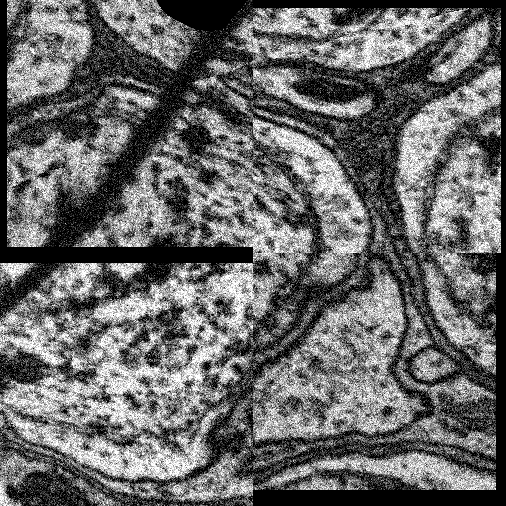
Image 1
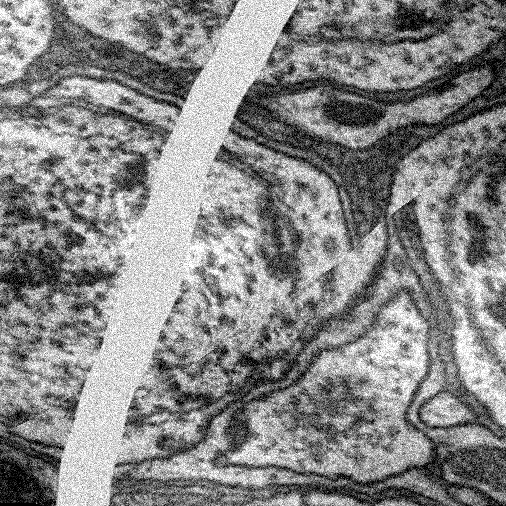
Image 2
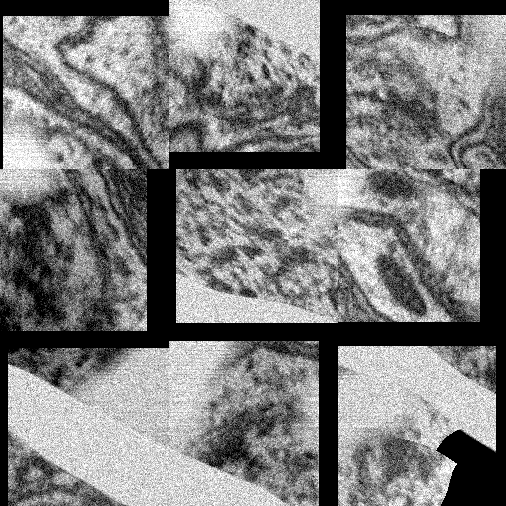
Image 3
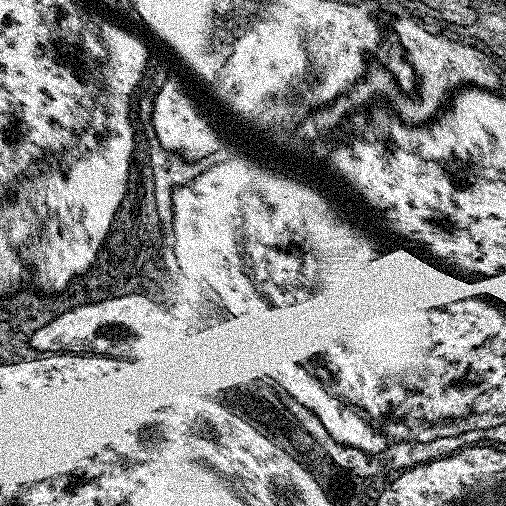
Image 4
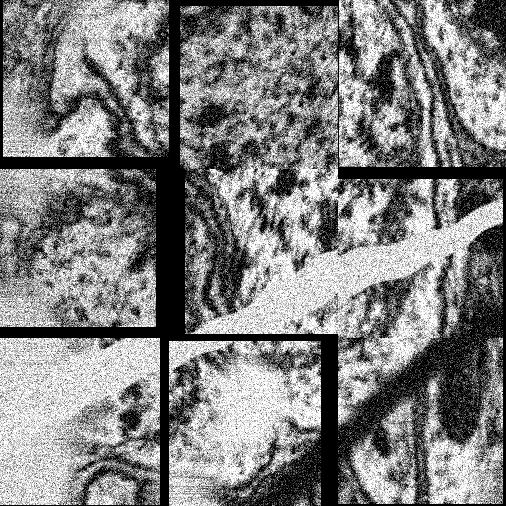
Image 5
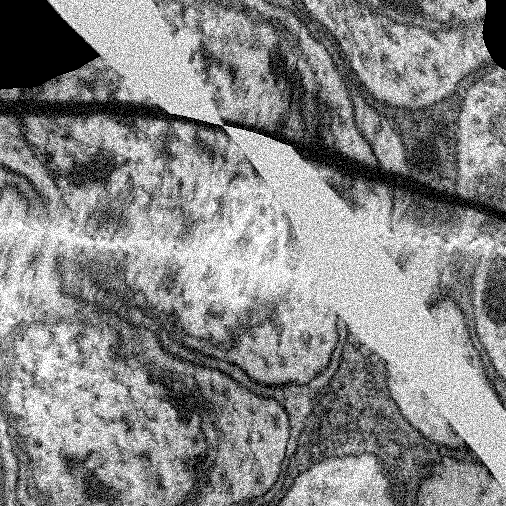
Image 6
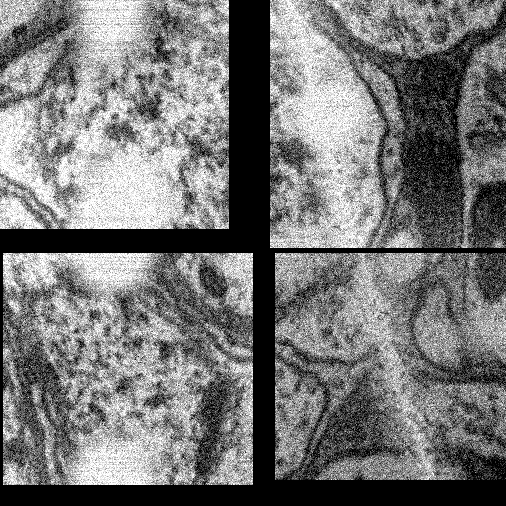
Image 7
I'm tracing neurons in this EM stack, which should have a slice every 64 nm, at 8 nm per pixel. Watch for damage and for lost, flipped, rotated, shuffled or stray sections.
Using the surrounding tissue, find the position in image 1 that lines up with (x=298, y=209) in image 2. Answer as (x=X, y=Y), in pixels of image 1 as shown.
(x=294, y=173)

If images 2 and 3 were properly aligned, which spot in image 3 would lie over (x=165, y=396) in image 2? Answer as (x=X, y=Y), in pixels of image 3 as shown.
(x=192, y=67)

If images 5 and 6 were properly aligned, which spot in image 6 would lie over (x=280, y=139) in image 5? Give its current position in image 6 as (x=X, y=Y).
(x=168, y=170)

